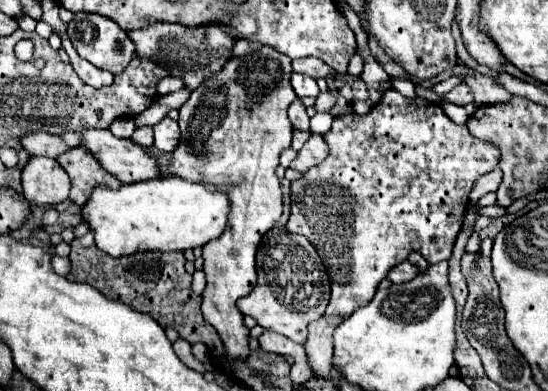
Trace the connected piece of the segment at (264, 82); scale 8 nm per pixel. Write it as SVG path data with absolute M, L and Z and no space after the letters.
M261 46L261 50L251 52L243 58L229 58L221 72L217 72L209 82L195 88L189 100L179 108L179 128L181 128L181 142L173 152L169 162L167 174L179 176L189 182L203 184L211 192L225 192L231 204L231 216L221 238L207 242L203 246L203 272L207 276L207 288L203 292L203 318L215 326L217 334L223 340L225 354L233 360L247 360L249 350L249 330L243 322L243 314L237 310L237 298L249 294L257 282L255 272L255 252L263 238L263 234L279 220L283 212L281 200L281 186L279 178L275 176L275 168L279 166L279 154L291 146L293 126L287 118L289 104L297 98L291 88L291 58Z

